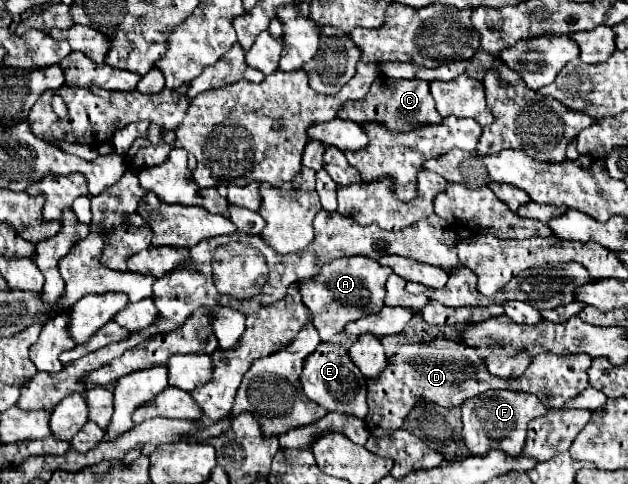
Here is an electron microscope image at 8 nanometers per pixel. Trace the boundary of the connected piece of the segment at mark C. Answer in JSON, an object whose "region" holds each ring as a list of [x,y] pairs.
{"region":[[[378,75],[370,93],[362,101],[348,101],[340,111],[338,117],[352,119],[358,125],[366,123],[382,123],[392,133],[410,133],[420,125],[436,125],[442,123],[440,113],[434,109],[434,99],[430,93],[430,85],[422,79],[390,79],[386,75]]]}

